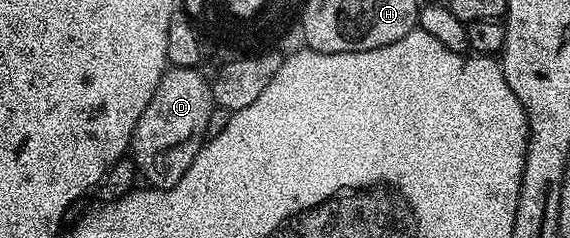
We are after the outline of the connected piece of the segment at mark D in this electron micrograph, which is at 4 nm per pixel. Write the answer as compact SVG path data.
M195 67L167 69L144 113L137 119L130 154L135 171L149 187L170 189L180 182L204 143L214 103L213 89L199 72Z

